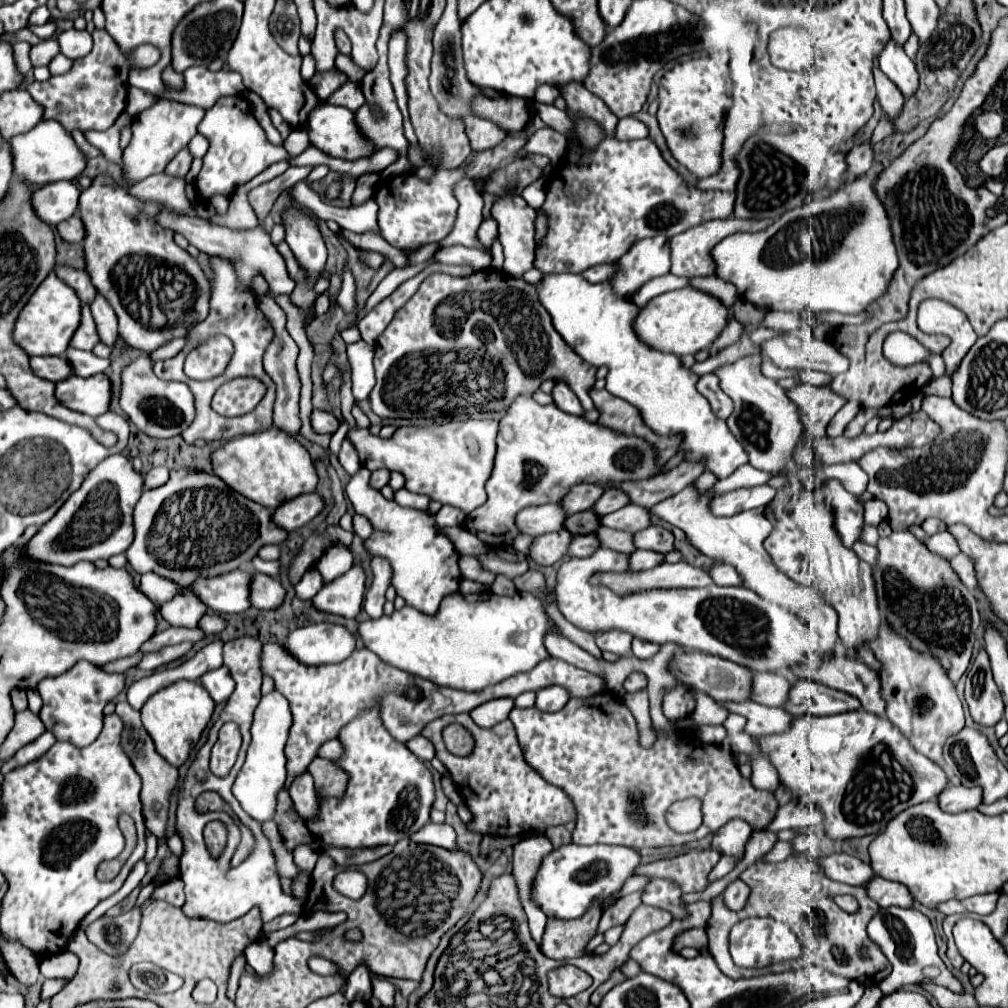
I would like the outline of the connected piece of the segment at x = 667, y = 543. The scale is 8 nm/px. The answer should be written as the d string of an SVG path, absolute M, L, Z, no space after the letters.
M650 526L634 534L634 544L640 550L654 550L654 552L668 554L674 550L674 534L662 526Z

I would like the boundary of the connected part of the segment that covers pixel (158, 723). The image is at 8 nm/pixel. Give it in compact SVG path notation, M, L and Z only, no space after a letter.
M182 680L170 684L170 688L162 688L160 692L156 692L144 704L140 714L142 714L142 724L152 736L158 754L174 768L180 768L188 760L194 744L200 740L204 728L212 718L214 700L210 700L210 694L202 688L202 684Z

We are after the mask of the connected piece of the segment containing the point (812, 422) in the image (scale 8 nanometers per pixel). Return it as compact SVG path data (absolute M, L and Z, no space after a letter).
M798 384L788 390L788 396L794 404L800 406L800 420L804 422L808 436L822 436L828 420L846 404L846 398L830 390L828 386L810 386Z

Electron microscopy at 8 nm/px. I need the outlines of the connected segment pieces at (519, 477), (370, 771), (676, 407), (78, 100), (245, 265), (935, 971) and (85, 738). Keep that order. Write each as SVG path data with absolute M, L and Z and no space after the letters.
M518 396L514 404L506 410L498 424L498 450L494 458L492 474L486 482L488 500L474 512L470 512L464 520L464 528L478 536L490 548L512 548L514 538L520 536L518 528L514 528L514 516L528 506L542 506L550 502L562 500L566 492L574 484L592 482L602 486L614 486L620 482L634 482L646 480L662 474L664 466L658 464L658 450L648 440L638 436L618 436L618 432L610 432L610 428L602 428L598 422L588 422L582 416L572 416L556 408L556 404L542 406L532 396Z
M376 710L362 712L356 720L352 720L340 732L340 742L346 750L340 766L350 774L348 790L342 802L338 798L324 800L318 796L320 816L316 820L304 820L290 812L292 804L286 790L280 790L278 794L278 812L274 820L278 822L288 848L294 848L302 842L310 842L316 850L324 850L324 846L394 846L430 822L430 810L436 798L434 778L424 762L420 762L402 742L396 742L386 732Z
M546 274L542 284L538 286L540 302L542 306L550 312L552 324L558 330L558 334L566 340L566 344L578 352L588 364L592 366L608 366L608 376L606 376L606 390L610 390L614 396L628 400L636 408L640 408L644 422L656 432L656 434L682 434L682 450L686 450L686 460L704 460L710 472L714 472L718 478L730 476L738 466L748 464L748 456L740 442L732 436L724 420L718 420L706 404L706 398L696 392L696 374L684 368L674 354L666 354L660 350L654 350L652 346L646 346L642 338L634 330L634 320L640 312L640 308L628 298L628 296L618 296L612 288L612 284L602 282L602 284L592 284L582 276L576 274Z
M94 30L94 48L88 56L80 58L74 62L72 70L62 76L52 76L48 82L30 82L26 84L26 90L36 98L38 104L44 106L44 118L54 118L58 120L68 132L74 128L80 130L108 130L116 118L124 112L126 104L126 92L128 92L128 68L130 68L130 58L126 58L118 44L110 38L106 30Z
M166 212L160 216L160 224L166 228L174 228L174 232L184 234L190 240L190 244L194 244L198 250L202 250L210 256L222 256L224 260L230 258L234 264L234 272L236 272L236 280L240 284L240 290L250 290L252 280L256 276L262 276L270 284L270 296L292 292L292 278L288 274L286 262L284 262L282 254L278 252L278 248L272 244L270 234L260 224L254 228L236 230L236 228L226 228L220 224L214 224L210 220L184 216L184 214L182 216L180 214L166 214Z
M896 906L880 908L878 914L868 924L868 936L874 944L880 946L880 950L892 964L892 974L878 984L878 988L884 994L892 994L908 984L924 984L924 982L942 984L954 992L962 992L960 982L952 976L952 972L940 960L932 924L922 912L914 908L896 908Z
M80 660L76 662L68 672L54 676L54 678L44 678L38 684L38 692L42 696L42 710L40 718L50 730L56 740L66 740L78 748L88 746L90 742L96 740L96 736L102 730L102 720L104 720L104 706L114 700L122 690L124 690L124 674L110 674L104 672L100 666L94 666L92 662Z

